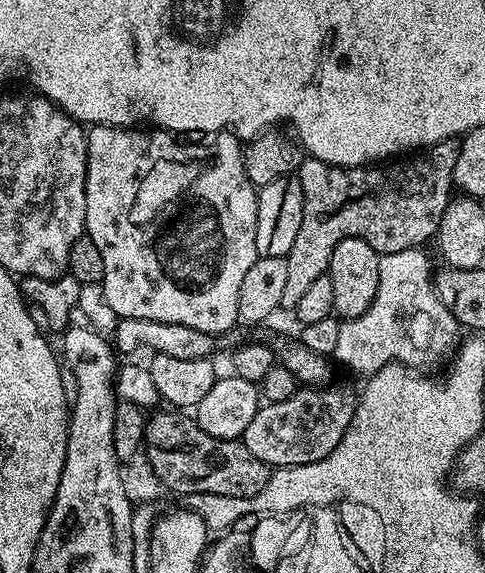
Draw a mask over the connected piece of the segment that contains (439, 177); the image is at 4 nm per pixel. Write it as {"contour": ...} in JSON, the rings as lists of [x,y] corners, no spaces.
{"contour":[[[445,138],[435,146],[427,146],[421,151],[422,158],[410,156],[399,166],[394,164],[371,164],[368,166],[333,166],[324,160],[303,157],[301,166],[296,171],[296,177],[303,189],[303,220],[300,232],[293,241],[291,250],[286,254],[288,276],[284,279],[284,296],[282,306],[292,308],[300,304],[300,296],[312,285],[316,276],[327,273],[330,268],[332,248],[345,238],[359,238],[368,244],[381,256],[392,252],[402,252],[414,247],[425,247],[425,242],[435,237],[440,224],[440,216],[444,216],[446,204],[452,194],[452,179],[456,168],[456,156],[460,145],[458,138]]]}

